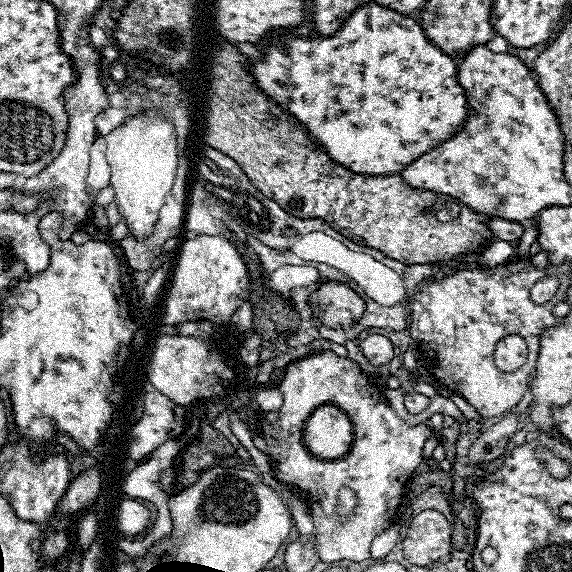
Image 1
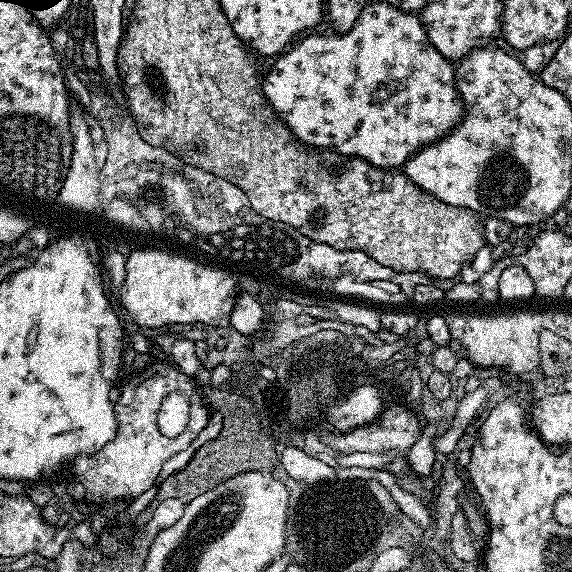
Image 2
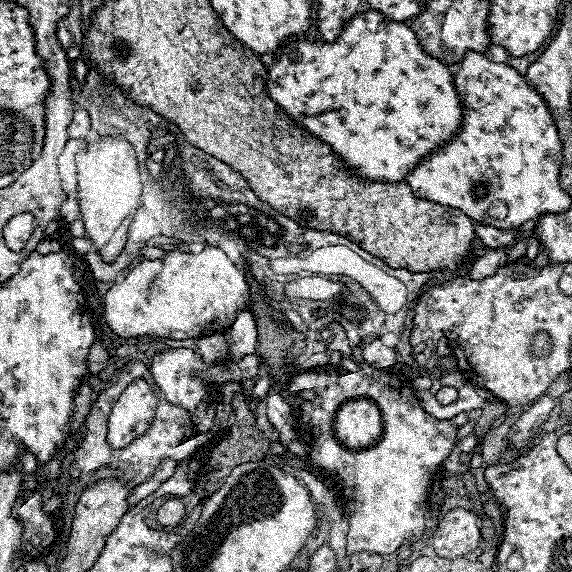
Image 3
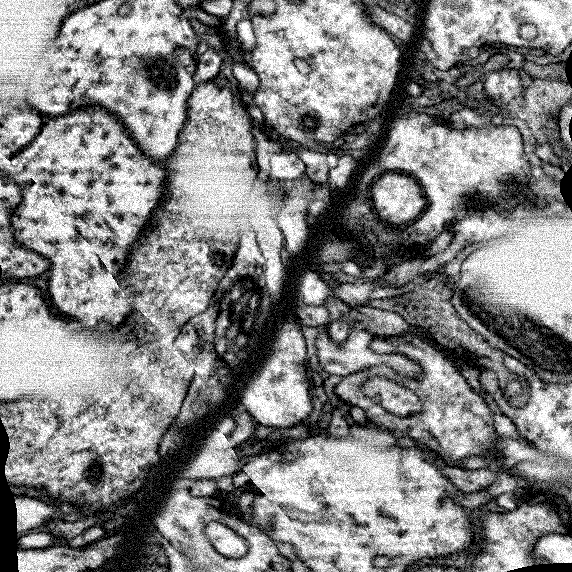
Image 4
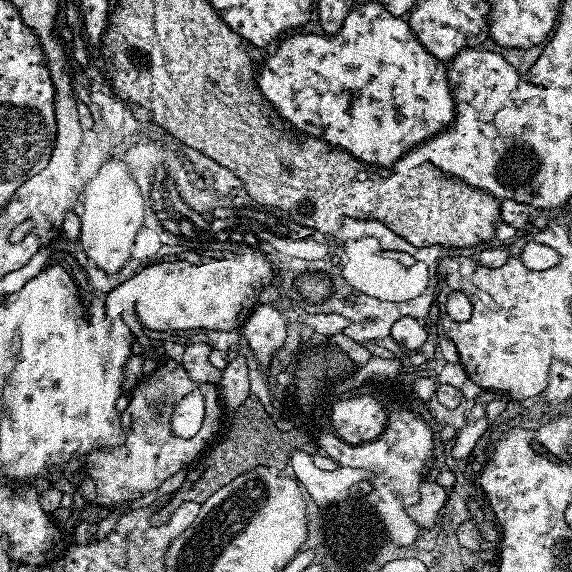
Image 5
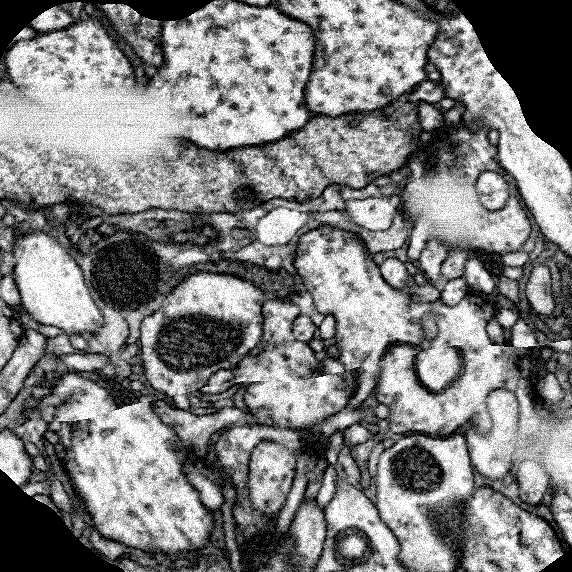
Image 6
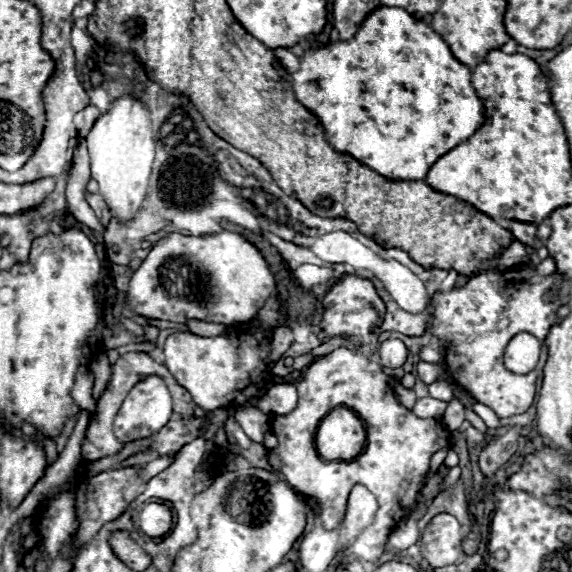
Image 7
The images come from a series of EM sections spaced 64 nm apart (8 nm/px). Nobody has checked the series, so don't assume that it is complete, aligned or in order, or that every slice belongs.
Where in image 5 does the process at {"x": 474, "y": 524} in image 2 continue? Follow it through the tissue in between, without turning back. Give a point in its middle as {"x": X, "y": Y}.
{"x": 490, "y": 532}

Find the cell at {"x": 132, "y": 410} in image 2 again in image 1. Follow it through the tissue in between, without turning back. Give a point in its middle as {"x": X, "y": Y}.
{"x": 164, "y": 420}

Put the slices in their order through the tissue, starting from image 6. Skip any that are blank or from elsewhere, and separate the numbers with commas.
6, 7, 1, 3, 4, 5, 2

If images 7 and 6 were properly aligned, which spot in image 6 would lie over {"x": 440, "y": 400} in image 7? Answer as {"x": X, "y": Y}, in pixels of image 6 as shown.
{"x": 461, "y": 277}

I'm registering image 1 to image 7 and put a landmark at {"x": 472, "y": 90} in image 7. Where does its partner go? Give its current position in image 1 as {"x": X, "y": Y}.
{"x": 459, "y": 89}

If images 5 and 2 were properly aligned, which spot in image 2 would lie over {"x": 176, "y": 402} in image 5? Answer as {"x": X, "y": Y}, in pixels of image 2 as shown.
{"x": 163, "y": 398}

